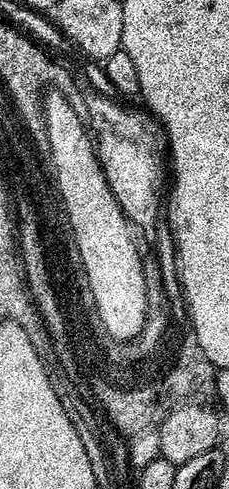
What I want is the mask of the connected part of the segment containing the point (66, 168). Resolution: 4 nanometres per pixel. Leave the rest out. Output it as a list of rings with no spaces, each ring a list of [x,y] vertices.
[[[56,88],[50,89],[43,98],[45,142],[49,146],[47,154],[51,166],[53,162],[51,174],[55,179],[55,190],[61,206],[71,212],[70,230],[78,246],[82,266],[93,269],[87,276],[87,282],[99,288],[95,292],[95,301],[102,327],[115,341],[127,343],[139,336],[149,311],[142,258],[136,252],[138,239],[133,236],[130,219],[119,208],[103,176],[82,111],[65,98],[68,97]]]

